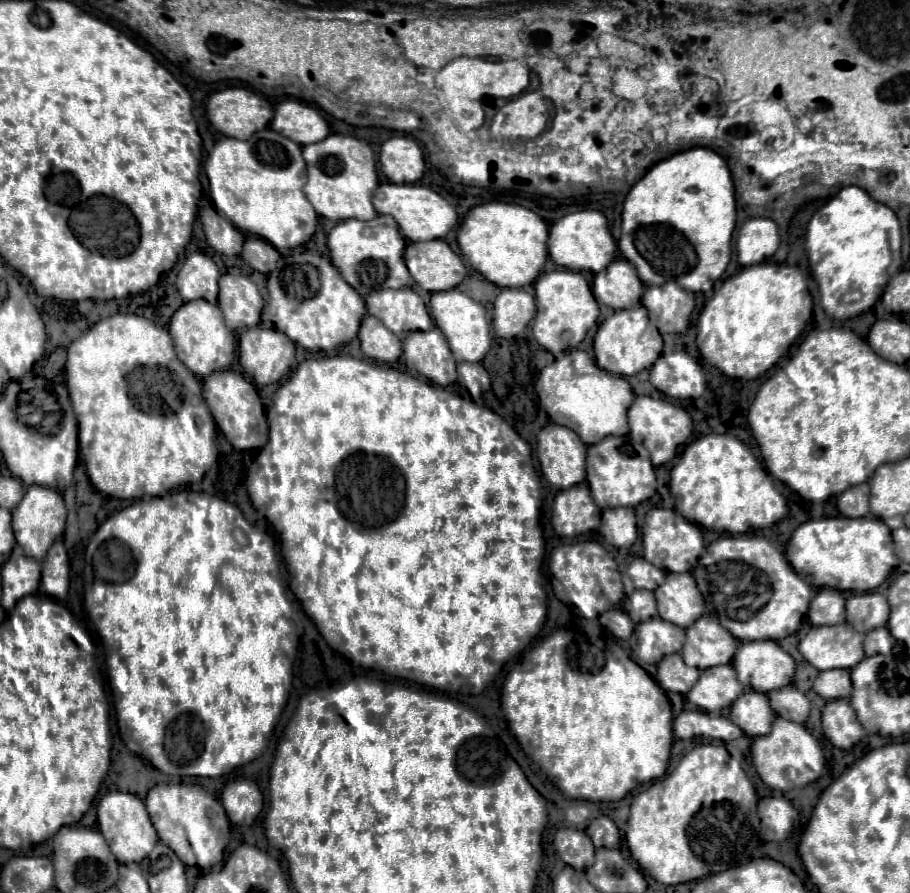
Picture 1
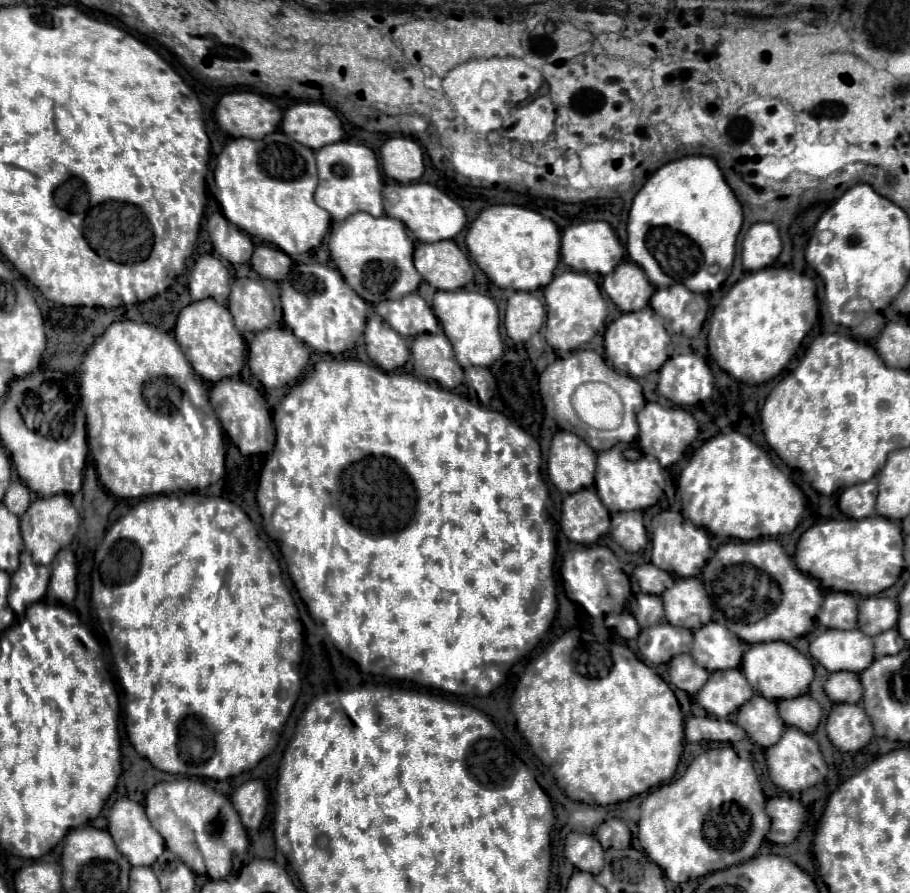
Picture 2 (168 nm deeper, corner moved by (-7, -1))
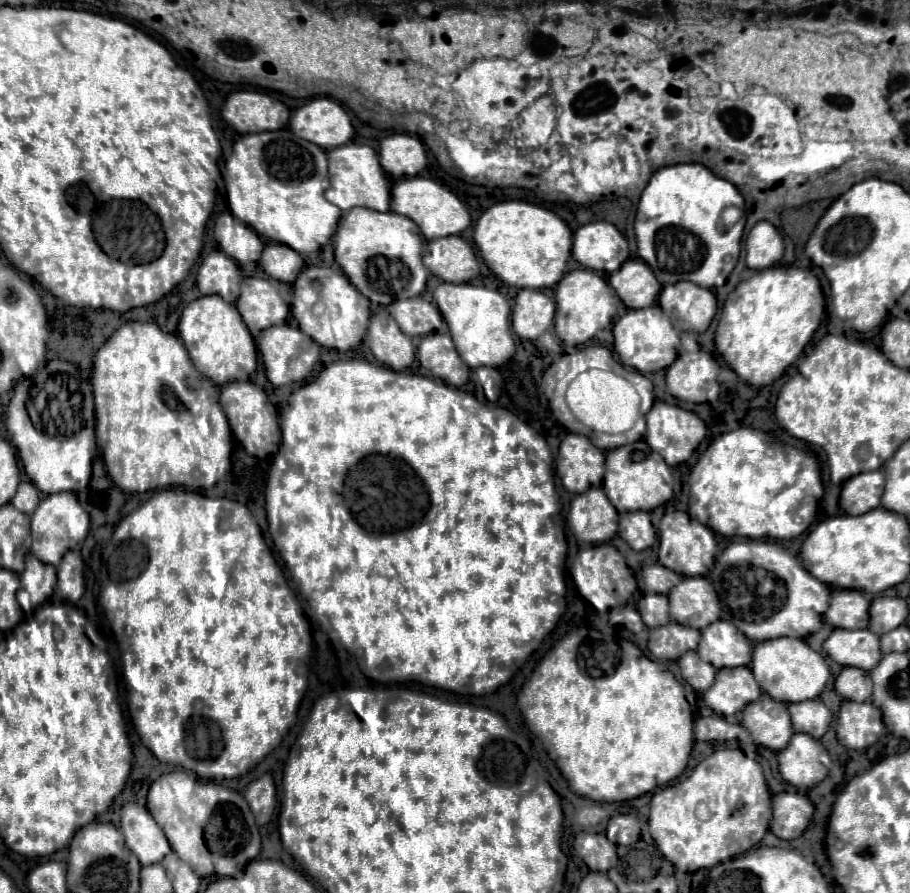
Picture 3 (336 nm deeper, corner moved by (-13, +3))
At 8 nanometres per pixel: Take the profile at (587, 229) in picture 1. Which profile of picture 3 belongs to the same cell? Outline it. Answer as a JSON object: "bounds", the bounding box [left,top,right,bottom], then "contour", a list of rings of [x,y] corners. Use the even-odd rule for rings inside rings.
{"bounds":[573,222,629,272],"contour":[[[591,222],[575,232],[573,258],[589,270],[613,272],[629,258],[627,240],[613,224]]]}

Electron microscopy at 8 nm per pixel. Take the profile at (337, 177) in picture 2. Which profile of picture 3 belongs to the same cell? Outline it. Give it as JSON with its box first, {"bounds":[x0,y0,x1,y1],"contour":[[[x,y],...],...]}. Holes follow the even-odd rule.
{"bounds":[325,144,389,212],"contour":[[[343,144],[341,148],[335,148],[327,152],[329,156],[329,180],[331,186],[325,192],[325,198],[339,206],[341,210],[349,210],[355,206],[371,208],[377,212],[387,212],[389,210],[389,182],[387,176],[377,160],[377,154],[371,146],[365,144]]]}

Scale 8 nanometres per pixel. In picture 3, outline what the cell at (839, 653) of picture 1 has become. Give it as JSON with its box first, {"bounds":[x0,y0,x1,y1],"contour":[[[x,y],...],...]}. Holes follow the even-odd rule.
{"bounds":[823,628,881,672],"contour":[[[837,628],[823,644],[831,660],[841,666],[855,666],[865,672],[877,666],[881,660],[879,636],[871,630],[843,630]]]}

